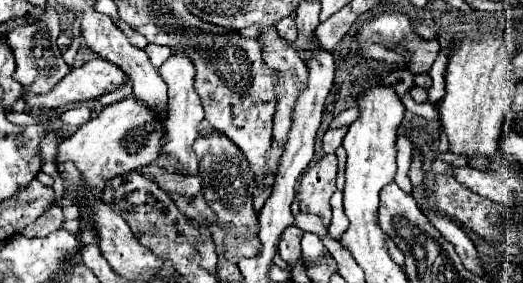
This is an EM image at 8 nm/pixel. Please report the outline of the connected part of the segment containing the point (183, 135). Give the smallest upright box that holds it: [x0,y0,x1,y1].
[160,53,204,175]

